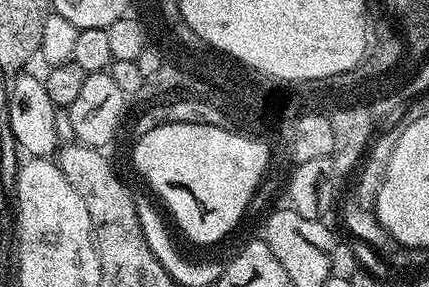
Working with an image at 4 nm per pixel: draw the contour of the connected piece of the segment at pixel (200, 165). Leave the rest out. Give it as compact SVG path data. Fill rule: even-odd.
M165 123L159 128L151 129L142 139L136 140L132 144L133 147L133 163L137 166L137 171L153 186L153 191L169 206L169 211L173 214L173 219L177 222L177 227L190 239L193 243L217 243L237 222L242 222L246 218L241 208L245 206L245 201L253 190L253 184L257 182L257 176L265 167L270 166L269 147L266 142L257 140L253 137L246 139L237 139L225 132L210 130L207 127L201 127L197 124L181 124L181 123Z

